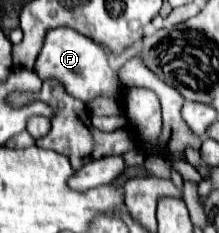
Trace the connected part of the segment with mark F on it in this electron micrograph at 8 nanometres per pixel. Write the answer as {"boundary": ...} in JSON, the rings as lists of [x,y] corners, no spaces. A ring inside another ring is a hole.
{"boundary":[[[58,27],[48,31],[44,49],[34,65],[34,73],[40,75],[42,81],[56,79],[68,95],[78,97],[82,101],[90,101],[100,95],[116,99],[120,95],[118,73],[110,69],[108,55],[96,43],[92,43],[90,39],[68,27]]]}

